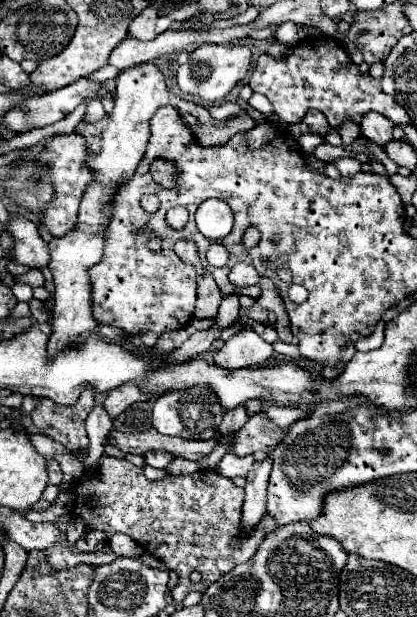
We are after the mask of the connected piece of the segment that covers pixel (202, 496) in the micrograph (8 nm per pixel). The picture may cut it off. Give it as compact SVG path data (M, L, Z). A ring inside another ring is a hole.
M101 455L97 469L93 473L87 473L81 477L81 481L75 485L75 505L73 505L73 515L77 515L87 531L103 531L107 539L111 539L115 533L125 533L133 541L137 541L141 547L147 547L151 555L161 559L167 569L173 569L179 573L181 581L191 577L193 571L201 575L199 583L193 583L193 591L203 593L207 583L213 583L221 577L221 573L231 571L235 565L249 561L261 539L271 533L277 523L275 519L267 513L261 523L241 539L241 503L243 503L245 491L235 487L235 483L219 473L201 469L193 475L187 477L173 477L167 475L159 481L149 481L143 475L141 467L135 467L123 459L115 459L109 455Z

